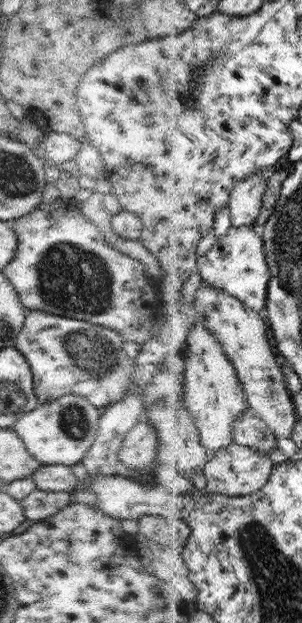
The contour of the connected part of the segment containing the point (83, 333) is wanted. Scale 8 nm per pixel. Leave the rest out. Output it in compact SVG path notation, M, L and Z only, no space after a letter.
M29 311L24 327L16 339L17 348L33 373L33 389L40 403L48 402L56 397L73 394L88 399L97 408L118 403L132 387L135 361L124 352L124 338L112 328L92 324L83 320L50 315L42 311Z

